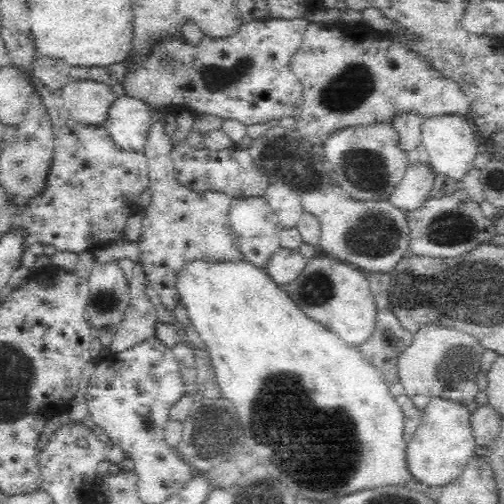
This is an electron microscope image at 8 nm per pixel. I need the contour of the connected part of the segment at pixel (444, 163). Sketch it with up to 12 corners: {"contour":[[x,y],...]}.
{"contour":[[428,115],[426,165],[462,181],[483,143],[464,115]]}

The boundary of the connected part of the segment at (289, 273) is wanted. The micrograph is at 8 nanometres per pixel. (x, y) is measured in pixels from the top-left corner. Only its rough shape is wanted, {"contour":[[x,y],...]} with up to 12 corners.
{"contour":[[280,247],[265,270],[284,286],[298,278],[315,256]]}

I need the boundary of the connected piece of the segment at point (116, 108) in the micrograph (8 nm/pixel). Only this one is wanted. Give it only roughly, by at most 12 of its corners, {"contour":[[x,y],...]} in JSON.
{"contour":[[120,96],[104,125],[120,148],[144,152],[153,124],[143,102]]}

